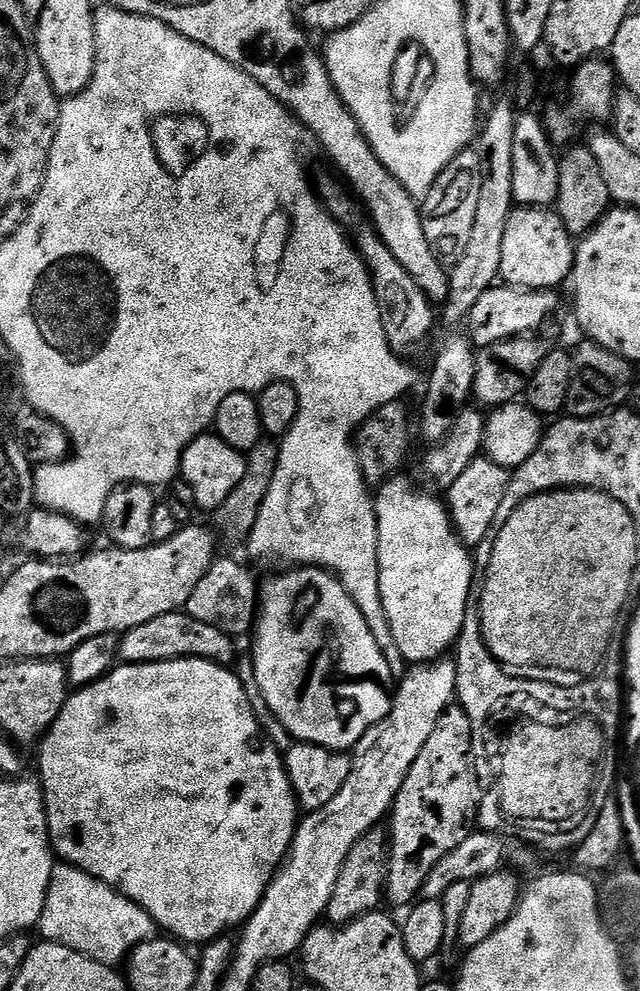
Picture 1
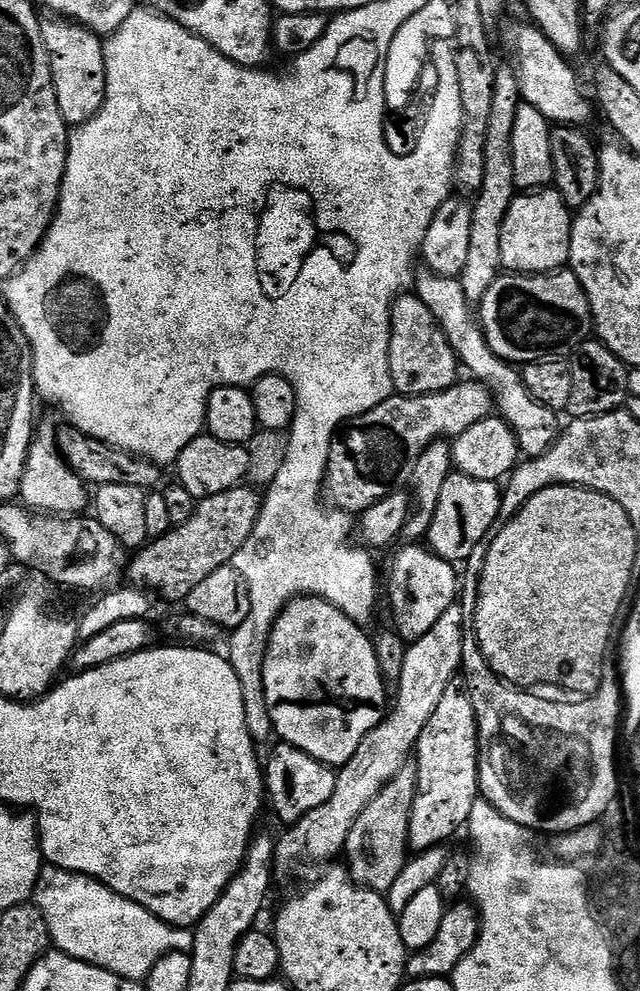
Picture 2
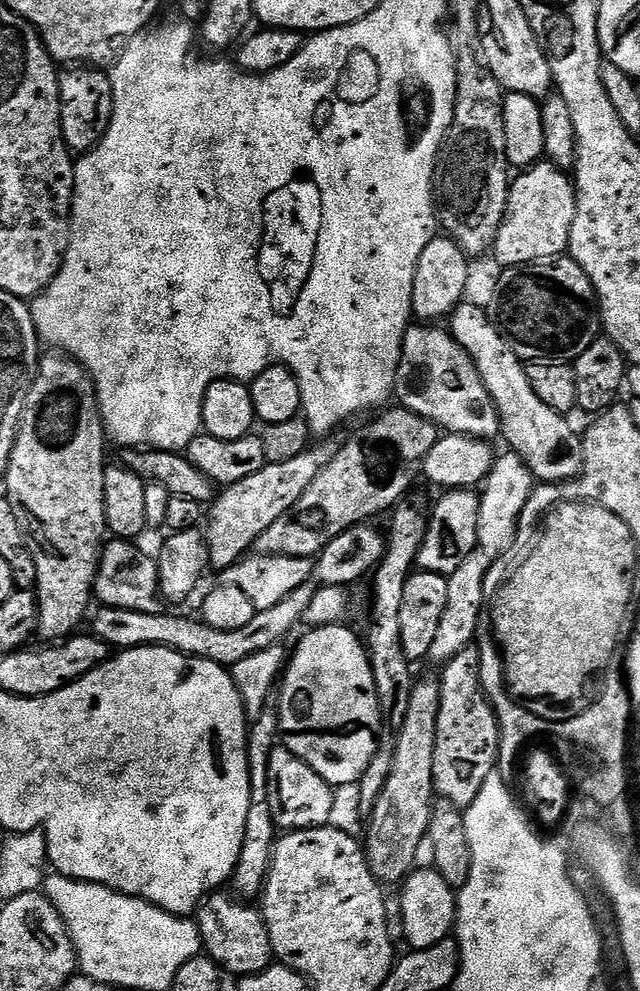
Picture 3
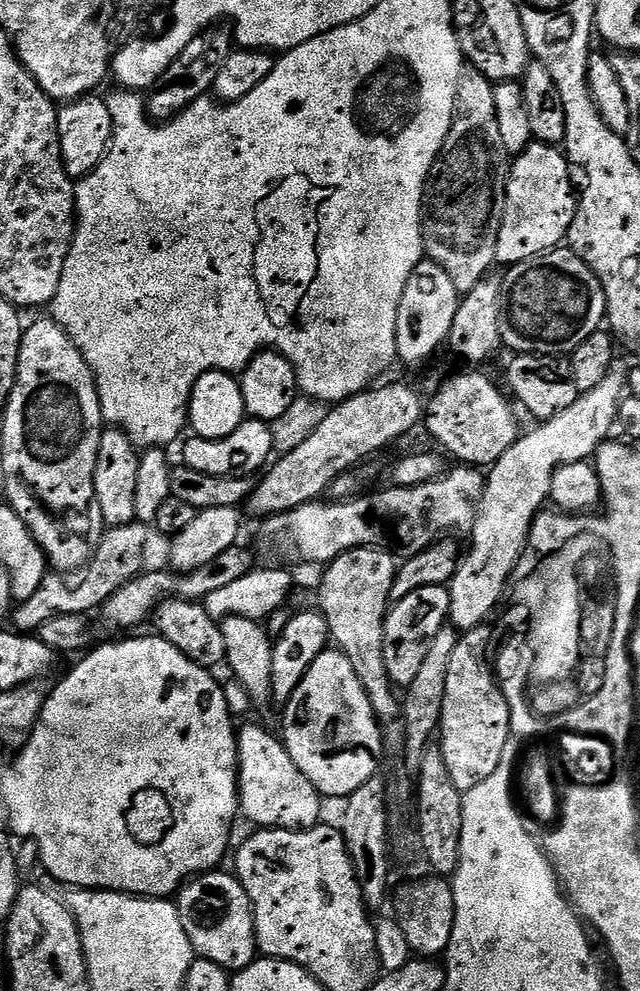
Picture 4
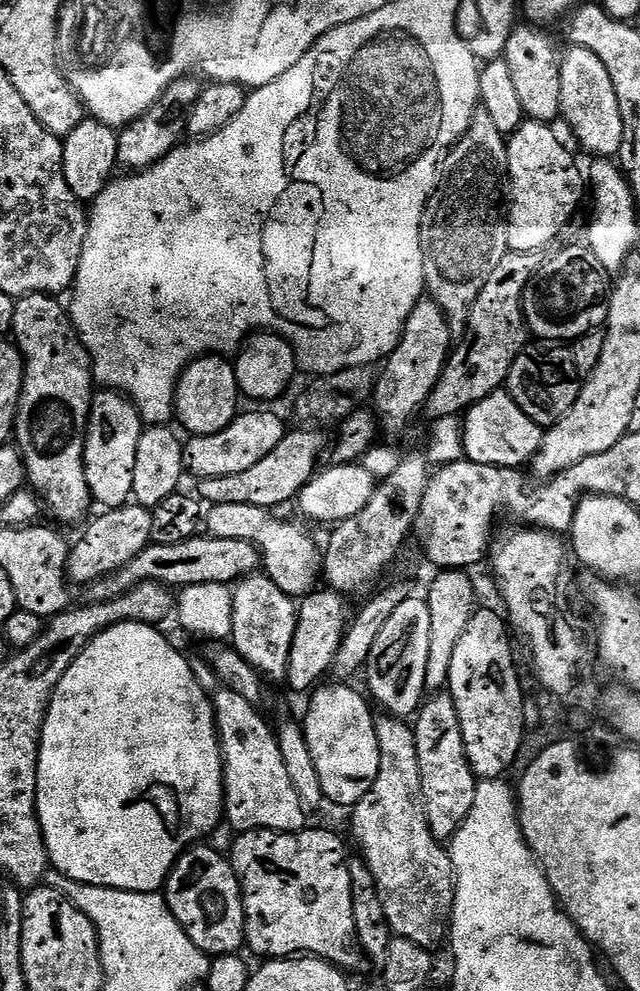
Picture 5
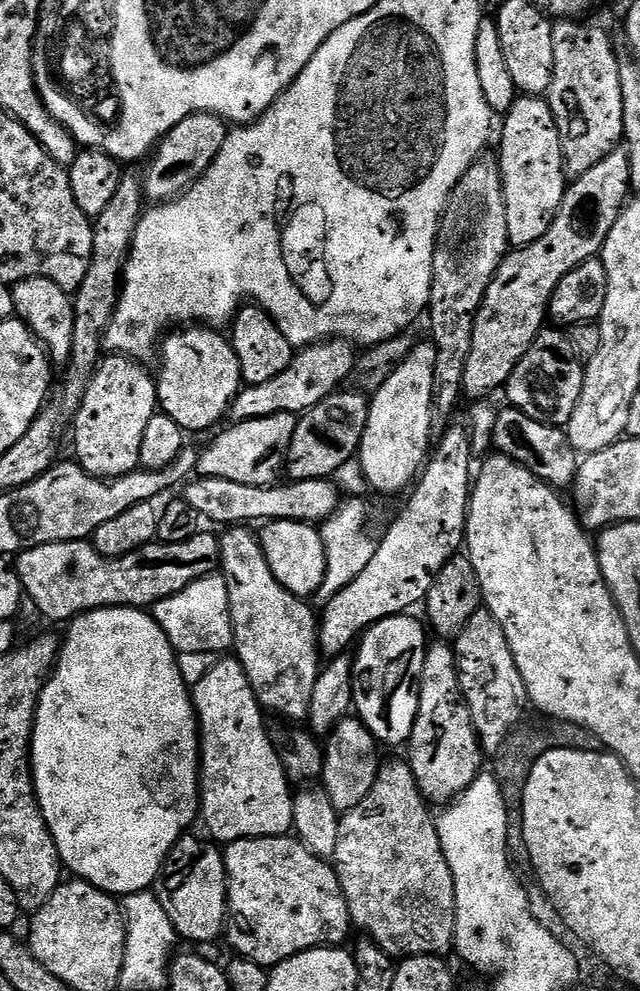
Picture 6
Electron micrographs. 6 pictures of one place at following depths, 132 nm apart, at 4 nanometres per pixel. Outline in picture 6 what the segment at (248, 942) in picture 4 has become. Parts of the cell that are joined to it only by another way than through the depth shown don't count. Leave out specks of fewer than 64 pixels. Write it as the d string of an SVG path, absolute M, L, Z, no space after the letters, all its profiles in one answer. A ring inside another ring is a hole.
M193 834L181 836L164 859L156 877L154 891L166 910L181 941L193 940L196 946L215 944L225 935L228 922L228 871L223 851L211 839L199 840Z

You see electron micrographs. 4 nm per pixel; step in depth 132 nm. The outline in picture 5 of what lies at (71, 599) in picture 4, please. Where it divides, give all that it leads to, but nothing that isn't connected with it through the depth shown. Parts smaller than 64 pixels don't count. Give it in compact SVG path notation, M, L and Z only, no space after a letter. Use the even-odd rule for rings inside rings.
M129 502L121 508L109 508L99 514L101 516L91 517L90 523L83 529L85 532L81 534L80 541L69 547L68 579L73 585L91 586L98 580L113 576L118 570L134 562L134 558L138 558L138 554L142 554L142 550L146 550L152 543L151 508L144 508L138 503Z

